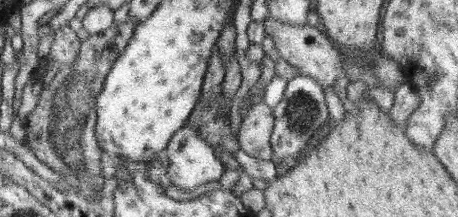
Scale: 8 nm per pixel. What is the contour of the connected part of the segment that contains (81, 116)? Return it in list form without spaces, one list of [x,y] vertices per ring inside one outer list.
[[[126,19],[122,24],[112,23],[110,28],[104,29],[97,38],[90,35],[88,39],[81,42],[79,55],[72,66],[62,66],[55,74],[48,76],[43,84],[35,110],[28,114],[26,129],[26,142],[32,147],[32,152],[41,161],[46,163],[54,172],[61,174],[68,183],[69,191],[88,199],[99,201],[102,196],[104,184],[104,168],[102,167],[102,150],[96,140],[95,127],[97,124],[97,111],[95,108],[98,90],[102,89],[107,75],[110,73],[114,62],[129,44],[129,38],[136,30],[136,19]]]

